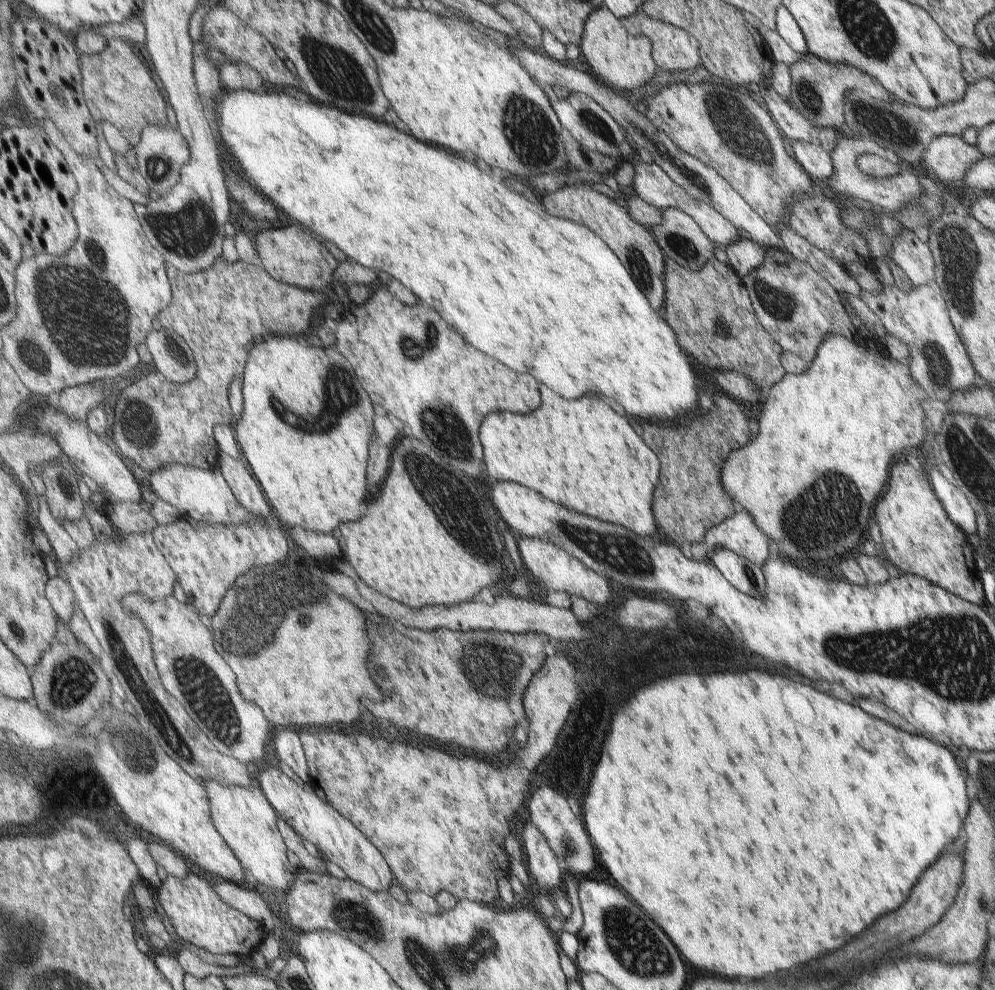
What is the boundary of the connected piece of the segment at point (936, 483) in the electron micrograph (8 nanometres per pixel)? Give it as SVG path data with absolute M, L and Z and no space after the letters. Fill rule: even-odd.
M936 467L929 472L929 478L931 488L943 500L942 506L947 506L947 514L951 514L951 518L955 518L955 522L959 522L967 534L976 532L976 516L967 498L955 486L951 486Z

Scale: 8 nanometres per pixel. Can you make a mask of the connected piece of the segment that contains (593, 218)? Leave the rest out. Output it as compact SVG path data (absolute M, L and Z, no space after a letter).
M563 186L555 190L551 196L545 196L547 210L551 214L567 218L571 222L579 222L594 232L619 259L632 281L643 292L653 310L663 310L663 260L658 243L644 226L634 223L628 212L612 202L612 200L585 186Z

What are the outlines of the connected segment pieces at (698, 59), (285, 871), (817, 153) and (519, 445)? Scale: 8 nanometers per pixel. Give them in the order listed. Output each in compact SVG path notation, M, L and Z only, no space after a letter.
M638 8L635 13L625 17L622 22L627 32L631 35L643 35L654 42L654 59L661 70L670 71L672 74L691 74L691 70L699 70L703 66L702 56L698 39L687 31L672 25L669 22L663 22L660 19L651 18Z
M203 780L212 808L212 822L231 846L235 856L258 888L279 888L288 893L296 879L298 869L287 860L285 839L278 822L280 815L258 787L229 786L215 780Z
M791 141L791 154L811 178L827 178L832 173L829 152L805 141Z
M543 384L543 406L535 414L491 414L487 426L482 426L481 430L484 450L487 450L486 470L495 480L518 482L580 515L626 528L643 538L662 539L664 532L652 510L654 491L661 477L661 462L647 446L643 434L635 430L635 422L631 422L627 414L619 414L615 406L607 406L607 398L579 398L579 402L559 400L555 418L555 392Z

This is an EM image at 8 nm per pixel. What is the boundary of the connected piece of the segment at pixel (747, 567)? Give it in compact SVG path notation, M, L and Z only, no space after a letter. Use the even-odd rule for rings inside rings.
M717 547L709 555L708 561L743 594L762 597L766 593L766 581L762 569L735 551Z

